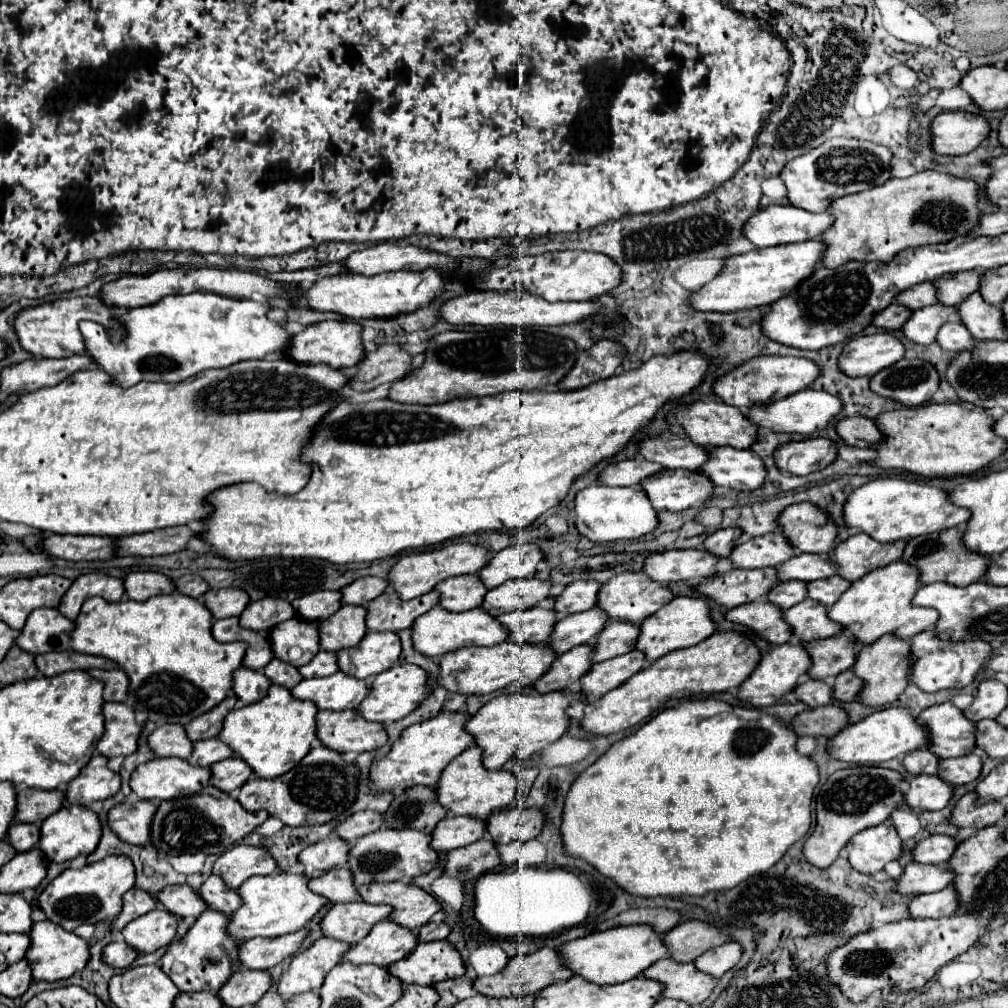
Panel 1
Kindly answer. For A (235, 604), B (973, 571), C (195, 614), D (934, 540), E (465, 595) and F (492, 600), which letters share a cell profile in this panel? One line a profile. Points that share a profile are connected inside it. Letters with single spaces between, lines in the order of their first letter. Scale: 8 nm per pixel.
A
B D
C
E
F

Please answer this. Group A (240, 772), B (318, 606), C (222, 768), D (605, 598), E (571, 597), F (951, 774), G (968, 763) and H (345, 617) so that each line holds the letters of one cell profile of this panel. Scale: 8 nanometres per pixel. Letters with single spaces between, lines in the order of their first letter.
A C
B
D
E
F G
H

